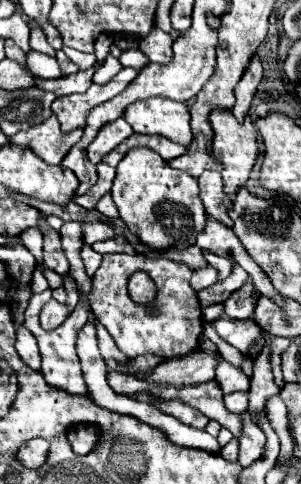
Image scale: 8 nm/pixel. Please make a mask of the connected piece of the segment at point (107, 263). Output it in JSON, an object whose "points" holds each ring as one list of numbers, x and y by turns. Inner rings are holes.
{"points":[[106,254,102,266,92,276,90,308,128,358,144,354,154,354,162,360,188,356,200,346,200,336,204,330,198,296,188,284,190,276,192,270,186,264,168,260,164,256,148,258,142,254],[136,270,146,270,156,282,156,302,150,306,136,304,128,296,128,278],[94,300,98,300,100,306,94,306]]}

